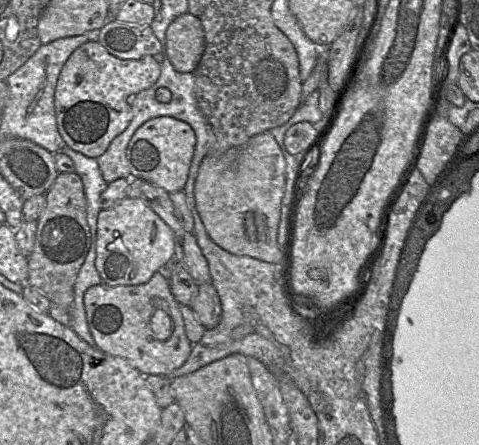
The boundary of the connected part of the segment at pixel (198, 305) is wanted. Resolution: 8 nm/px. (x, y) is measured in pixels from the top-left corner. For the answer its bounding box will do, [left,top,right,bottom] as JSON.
[189,282,221,329]

